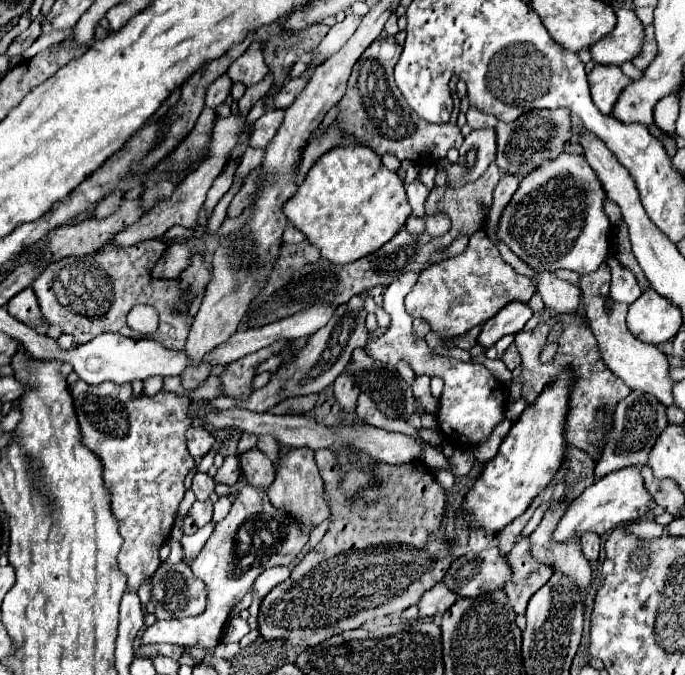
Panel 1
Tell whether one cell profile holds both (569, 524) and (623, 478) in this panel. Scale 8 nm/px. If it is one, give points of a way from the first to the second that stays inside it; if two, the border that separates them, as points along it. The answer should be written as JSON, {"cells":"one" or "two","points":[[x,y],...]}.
{"cells":"one","points":[[595,498]]}

